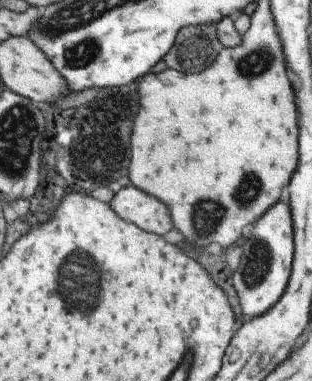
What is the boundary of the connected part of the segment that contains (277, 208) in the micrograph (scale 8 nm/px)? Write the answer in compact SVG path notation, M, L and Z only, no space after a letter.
M278 200L255 220L244 234L245 242L241 245L239 264L230 279L242 314L251 319L277 302L289 278L294 251L289 203Z

